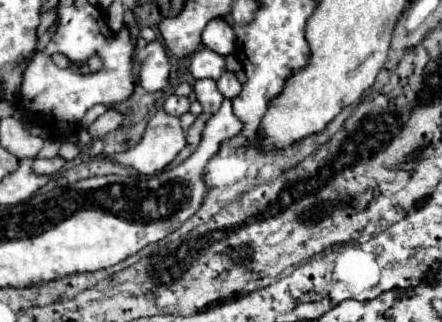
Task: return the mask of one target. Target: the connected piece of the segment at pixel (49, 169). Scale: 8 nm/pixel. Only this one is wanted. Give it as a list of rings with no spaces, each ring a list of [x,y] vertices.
[[[56,156],[52,160],[34,160],[34,172],[38,174],[46,174],[46,176],[52,176],[56,172],[60,172],[62,168],[66,166],[66,160],[62,156]]]

